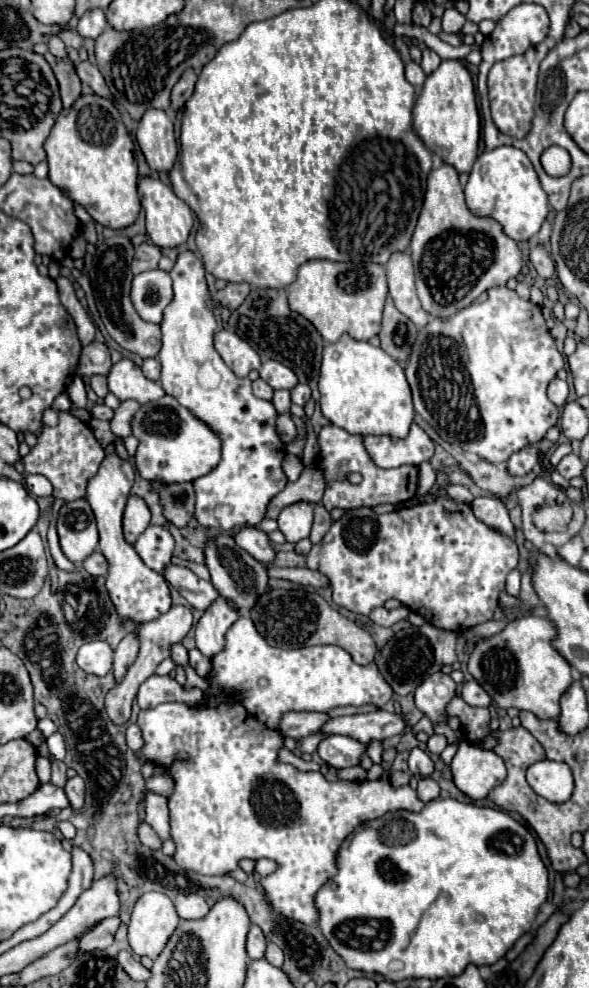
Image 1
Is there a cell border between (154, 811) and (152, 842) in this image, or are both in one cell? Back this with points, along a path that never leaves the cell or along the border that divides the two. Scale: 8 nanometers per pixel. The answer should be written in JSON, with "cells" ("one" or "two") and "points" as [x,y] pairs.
{"cells":"two","points":[[145,821],[147,822],[147,824],[150,824],[153,827],[153,830],[157,832],[159,838],[162,841]]}

